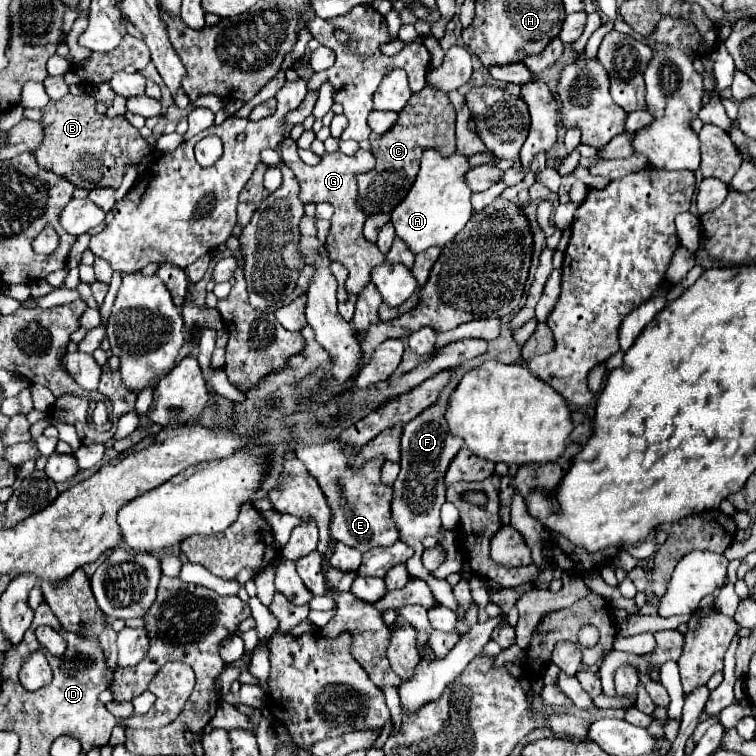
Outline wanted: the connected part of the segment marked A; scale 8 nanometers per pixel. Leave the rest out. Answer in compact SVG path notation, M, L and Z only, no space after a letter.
M426 150L422 154L416 182L412 184L406 198L392 212L392 224L396 228L396 234L412 248L414 254L424 252L430 246L448 244L466 226L468 218L472 216L472 190L464 178L468 170L468 156L460 152L444 156L438 150Z

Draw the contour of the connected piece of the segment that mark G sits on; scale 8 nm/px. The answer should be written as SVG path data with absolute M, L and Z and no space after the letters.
M286 138L280 144L280 156L282 162L296 174L298 182L300 182L300 198L302 202L310 204L310 202L328 202L334 206L334 216L332 216L332 226L328 230L326 236L326 248L330 254L330 260L340 262L346 266L348 270L348 278L346 278L346 292L348 294L360 294L362 288L366 288L366 284L370 282L370 272L374 266L382 264L386 260L386 256L378 250L376 244L370 244L364 234L362 234L362 226L366 222L366 216L358 210L356 206L356 194L358 194L358 186L356 186L356 172L368 172L370 168L374 168L374 156L366 150L358 150L354 156L346 156L340 150L336 150L334 154L324 154L320 164L316 166L308 166L300 160L300 156L296 154L296 142Z

